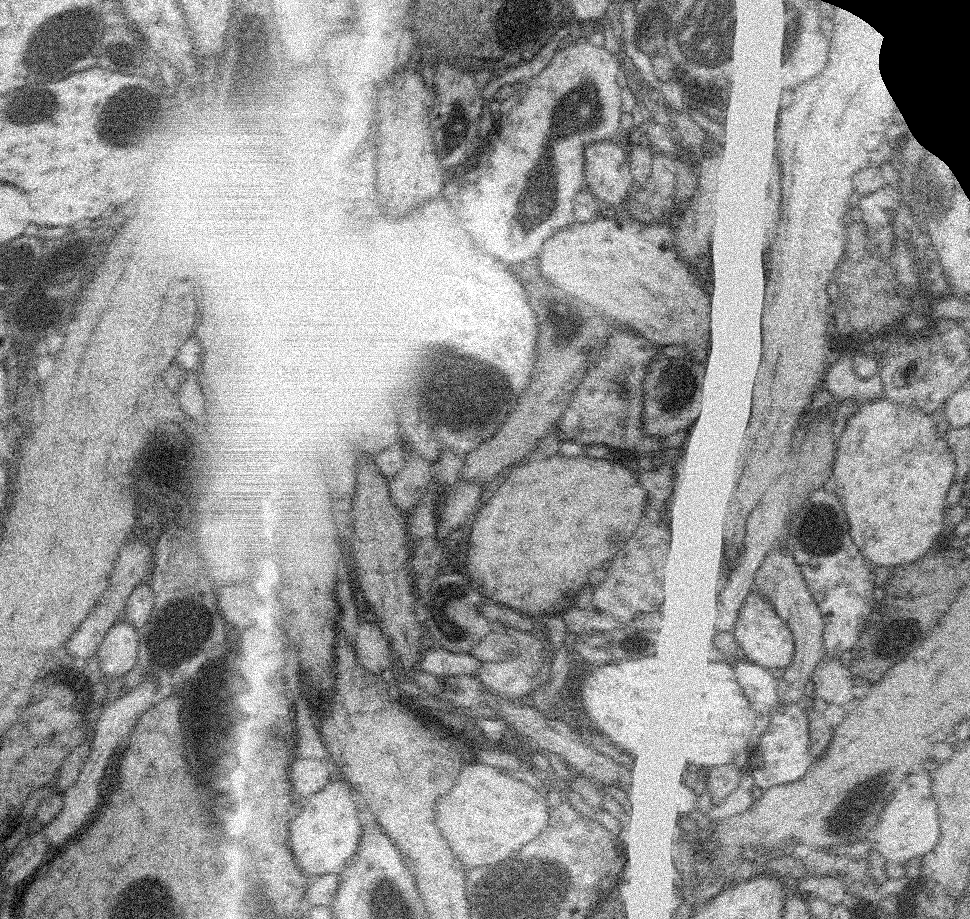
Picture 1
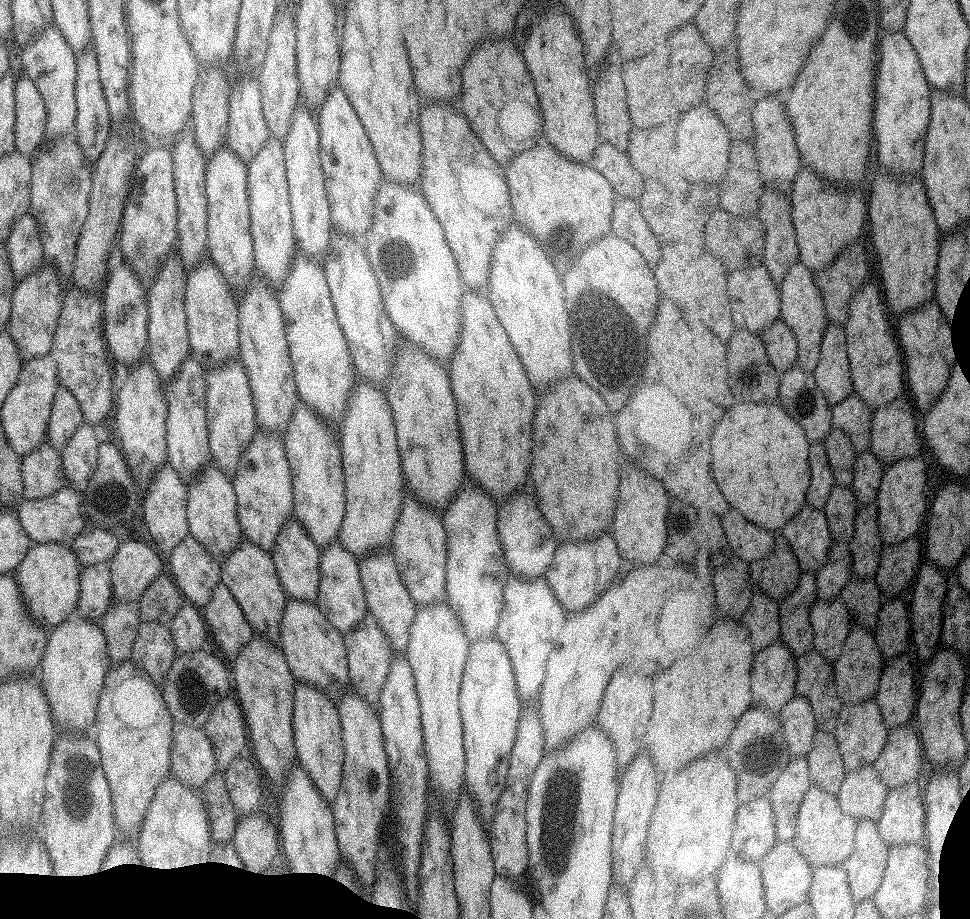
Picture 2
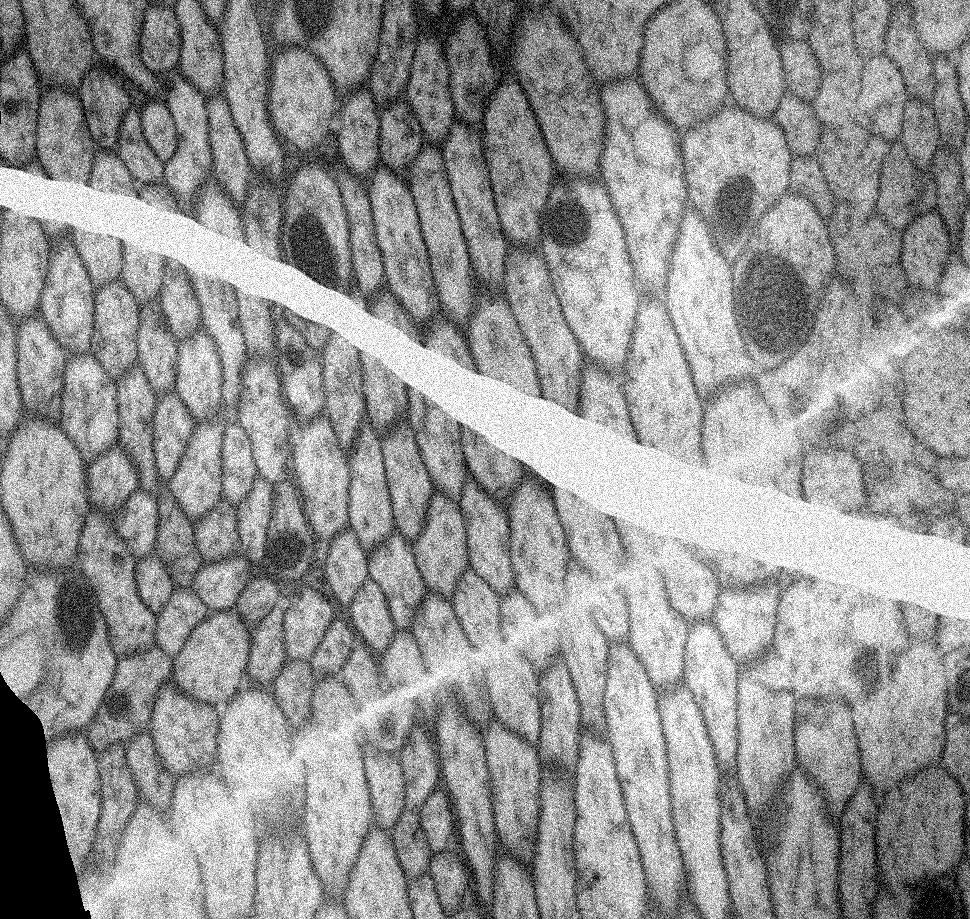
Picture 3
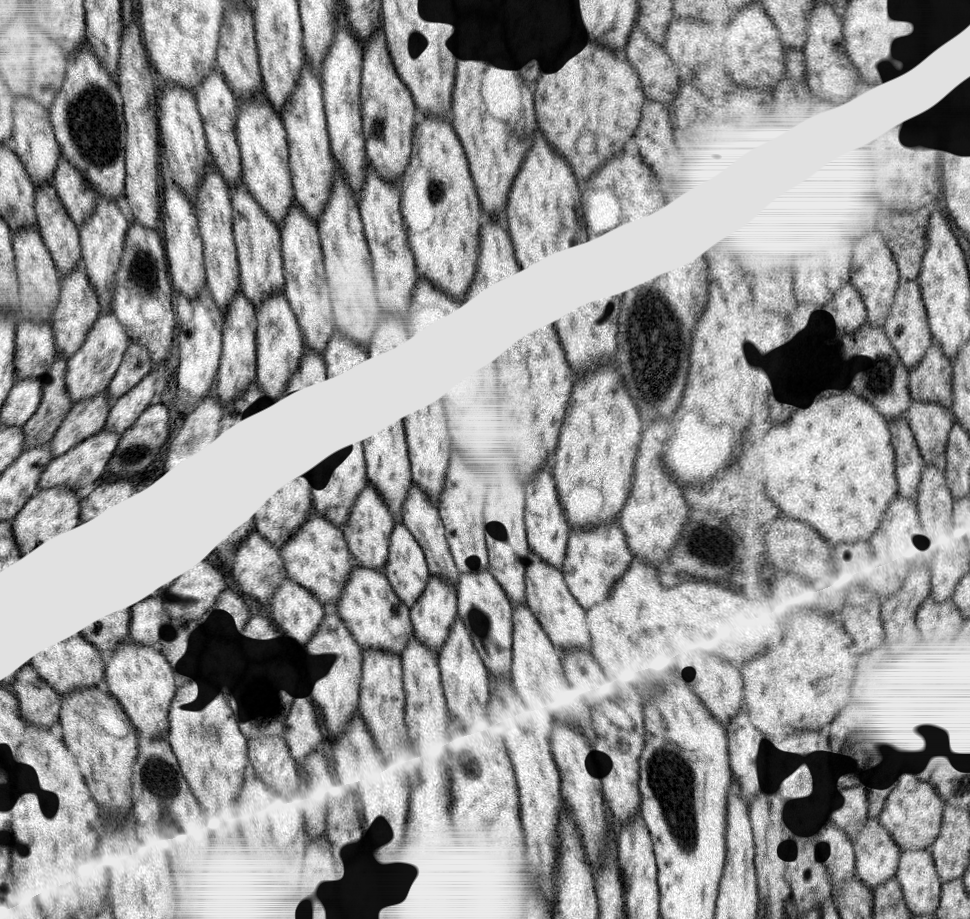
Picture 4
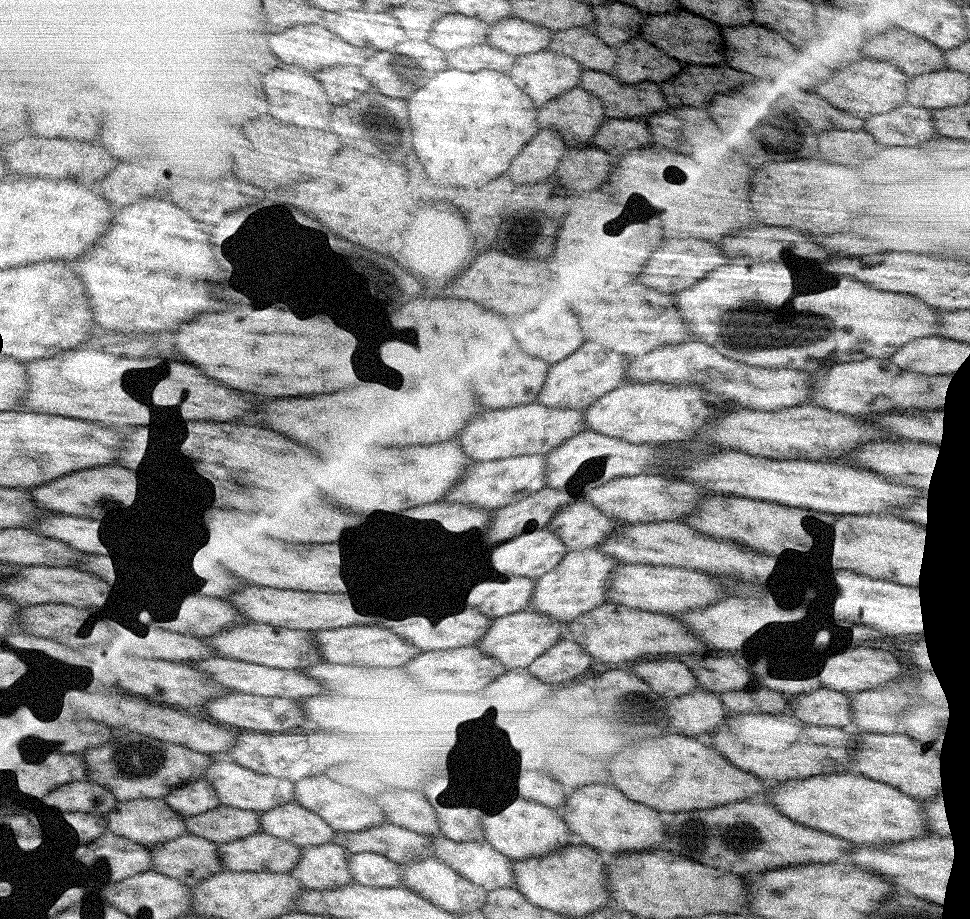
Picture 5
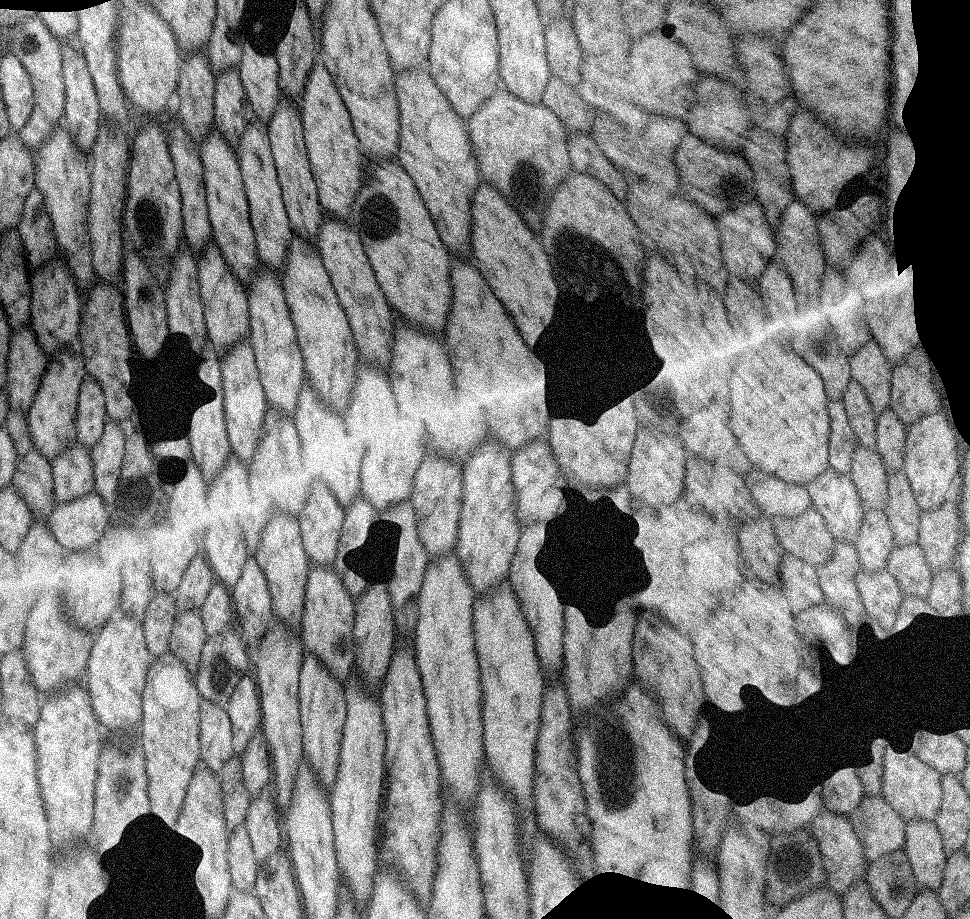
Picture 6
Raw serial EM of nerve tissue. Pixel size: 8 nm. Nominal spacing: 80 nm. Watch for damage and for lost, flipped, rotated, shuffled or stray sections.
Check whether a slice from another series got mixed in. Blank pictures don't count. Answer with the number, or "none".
1

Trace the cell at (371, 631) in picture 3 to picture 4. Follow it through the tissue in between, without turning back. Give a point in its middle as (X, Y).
(256, 564)

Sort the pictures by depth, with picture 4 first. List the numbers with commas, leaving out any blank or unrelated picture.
4, 5, 2, 6, 3

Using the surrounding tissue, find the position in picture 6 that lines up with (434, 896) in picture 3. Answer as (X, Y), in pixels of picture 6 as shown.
(247, 855)

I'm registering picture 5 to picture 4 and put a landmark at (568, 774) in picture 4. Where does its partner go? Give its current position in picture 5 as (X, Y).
(733, 440)

